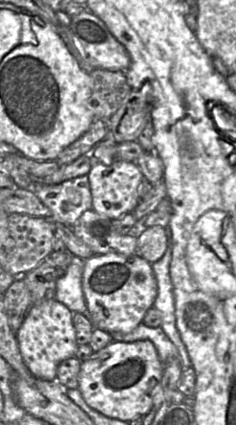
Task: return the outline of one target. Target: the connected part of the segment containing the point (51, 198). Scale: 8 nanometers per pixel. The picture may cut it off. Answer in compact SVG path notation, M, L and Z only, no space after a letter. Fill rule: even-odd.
M88 174L46 185L40 181L33 185L40 201L52 212L52 218L72 227L80 216L92 209L92 194Z

